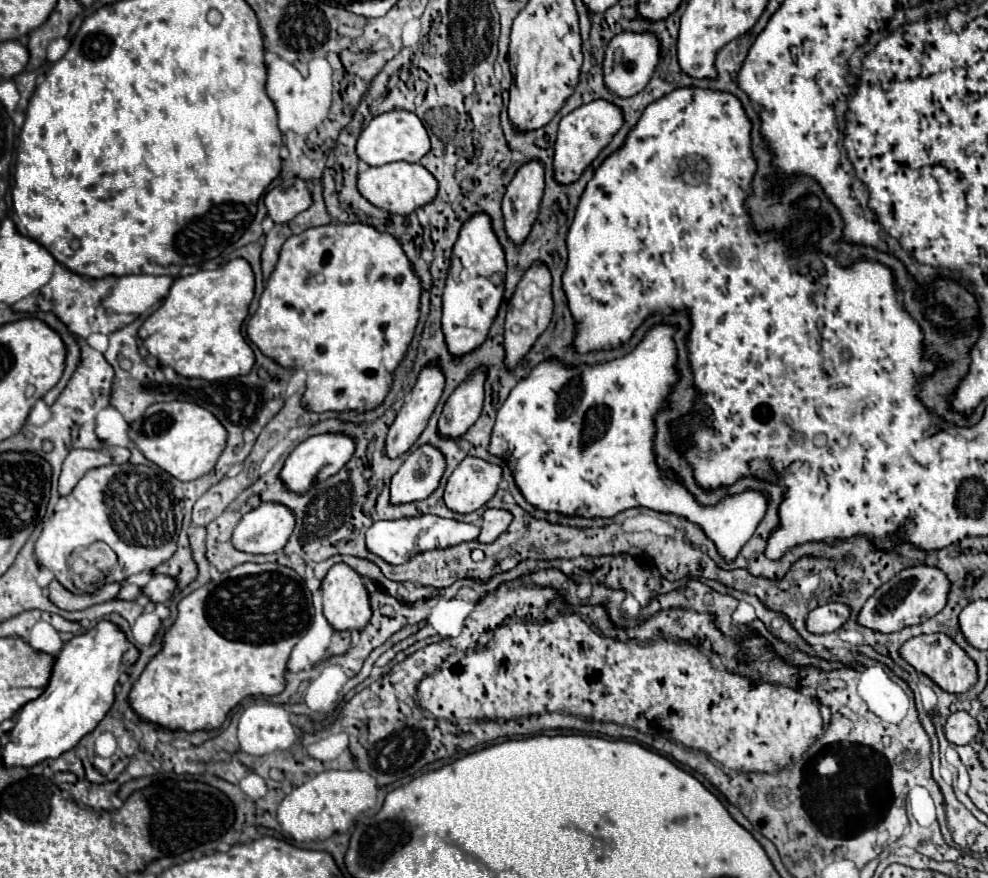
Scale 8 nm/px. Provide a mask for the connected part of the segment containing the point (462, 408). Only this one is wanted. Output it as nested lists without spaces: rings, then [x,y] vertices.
[[[476,370],[464,384],[460,384],[444,404],[438,420],[438,434],[448,440],[464,436],[482,412],[484,400],[484,370]]]

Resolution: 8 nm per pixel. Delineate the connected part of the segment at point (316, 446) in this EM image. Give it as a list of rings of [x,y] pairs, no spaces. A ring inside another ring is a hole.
[[[322,434],[322,436],[312,436],[308,440],[304,440],[302,444],[298,444],[292,454],[286,458],[284,468],[280,472],[282,476],[282,484],[286,484],[286,488],[290,488],[290,492],[294,494],[302,494],[308,492],[314,484],[328,480],[330,476],[334,476],[354,454],[354,442],[352,438],[346,438],[342,434]]]

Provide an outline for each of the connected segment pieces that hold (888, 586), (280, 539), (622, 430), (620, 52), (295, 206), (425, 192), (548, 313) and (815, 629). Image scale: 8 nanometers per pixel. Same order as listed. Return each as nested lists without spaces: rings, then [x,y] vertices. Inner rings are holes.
[[[924,564],[906,568],[906,570],[898,572],[892,580],[882,584],[866,600],[856,622],[864,628],[870,628],[870,630],[882,632],[882,634],[890,634],[890,632],[898,632],[906,626],[922,624],[924,620],[936,616],[946,606],[948,590],[950,590],[950,582],[942,570],[932,568],[932,566],[924,566]]]
[[[264,502],[248,512],[232,532],[232,544],[248,554],[274,554],[294,530],[294,514],[280,504]]]
[[[654,326],[648,330],[644,342],[640,342],[630,354],[598,366],[578,366],[572,370],[560,362],[538,364],[526,380],[516,384],[504,406],[498,410],[490,454],[502,458],[508,466],[512,464],[510,468],[518,490],[526,502],[538,510],[582,518],[614,518],[628,508],[650,508],[662,514],[676,514],[698,524],[714,542],[718,554],[730,564],[766,514],[766,496],[760,492],[742,492],[724,498],[716,506],[700,506],[682,484],[666,480],[666,476],[658,472],[652,450],[652,416],[664,406],[664,396],[678,380],[674,368],[676,346],[672,336],[674,328]]]
[[[622,32],[612,38],[612,42],[606,48],[604,56],[604,84],[606,88],[620,96],[628,98],[638,94],[650,80],[656,64],[658,64],[660,52],[658,52],[658,40],[652,34],[634,34],[634,32]]]
[[[284,178],[276,188],[272,188],[264,196],[264,204],[274,224],[286,224],[296,214],[304,212],[312,204],[312,198],[304,180]]]
[[[390,162],[378,168],[368,168],[366,172],[358,174],[358,192],[372,202],[374,206],[390,212],[390,214],[410,214],[416,208],[432,202],[438,192],[438,180],[422,166],[410,162]]]
[[[534,264],[524,278],[520,280],[510,304],[508,304],[508,314],[506,314],[506,328],[504,328],[504,348],[506,348],[506,356],[504,356],[504,364],[506,368],[514,370],[520,360],[528,354],[528,350],[532,348],[532,344],[536,342],[536,338],[548,328],[550,318],[552,318],[552,294],[550,294],[550,272],[544,264]]]
[[[824,604],[814,608],[810,616],[806,616],[806,628],[812,634],[826,634],[838,630],[850,616],[850,608],[844,604]]]

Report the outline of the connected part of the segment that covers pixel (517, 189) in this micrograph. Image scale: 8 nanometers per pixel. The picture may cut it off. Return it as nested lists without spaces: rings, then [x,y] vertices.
[[[528,162],[518,168],[514,180],[506,188],[502,214],[504,230],[514,244],[524,244],[532,224],[538,218],[540,200],[544,194],[544,168],[540,162]]]

